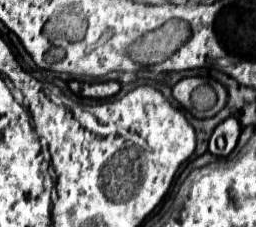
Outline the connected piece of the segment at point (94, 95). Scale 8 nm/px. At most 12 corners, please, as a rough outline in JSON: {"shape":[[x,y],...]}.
{"shape":[[119,81],[85,83],[81,93],[91,99],[113,97]]}

